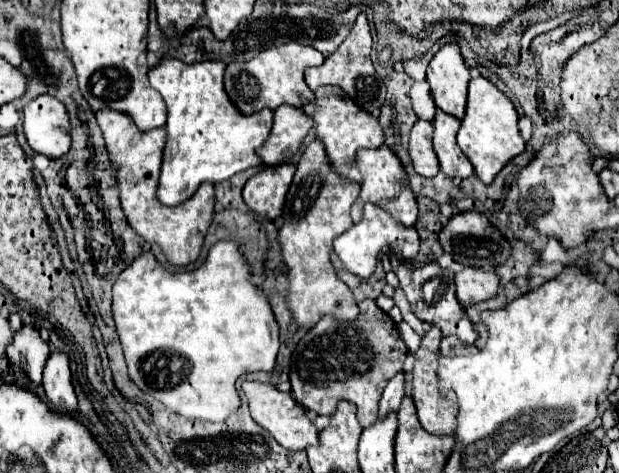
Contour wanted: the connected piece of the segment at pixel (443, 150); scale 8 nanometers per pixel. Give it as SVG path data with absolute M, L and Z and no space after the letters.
M437 110L435 120L435 134L433 134L433 146L441 164L441 172L451 176L451 178L467 178L473 174L473 166L469 158L463 154L463 150L457 146L457 130L459 130L459 120L453 118L451 114L445 114L443 110Z

